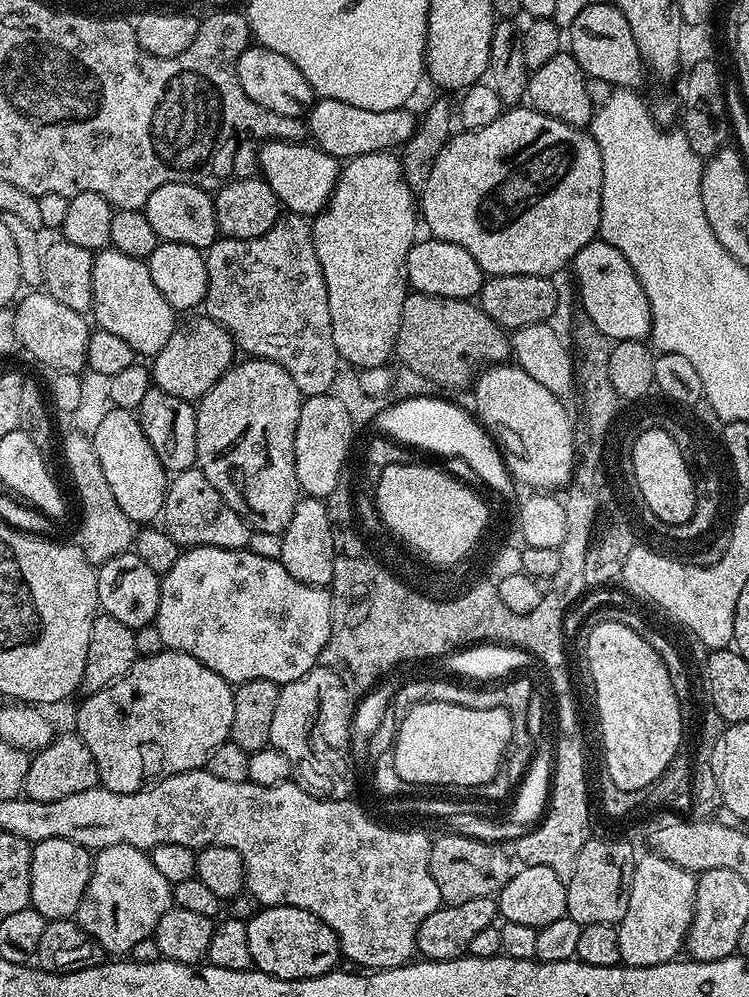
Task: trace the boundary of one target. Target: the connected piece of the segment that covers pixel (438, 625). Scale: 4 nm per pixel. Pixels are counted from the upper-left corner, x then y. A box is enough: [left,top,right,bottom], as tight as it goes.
[324,560,570,694]

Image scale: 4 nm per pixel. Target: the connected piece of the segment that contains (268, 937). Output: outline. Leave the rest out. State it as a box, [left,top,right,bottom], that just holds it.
[246,906,341,980]

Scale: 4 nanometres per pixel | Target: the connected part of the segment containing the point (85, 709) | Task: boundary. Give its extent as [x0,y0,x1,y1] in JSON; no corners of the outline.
[74,650,234,794]

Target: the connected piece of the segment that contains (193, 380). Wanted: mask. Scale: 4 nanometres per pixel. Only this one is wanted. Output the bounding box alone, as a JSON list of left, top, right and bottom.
[150,316,238,402]

